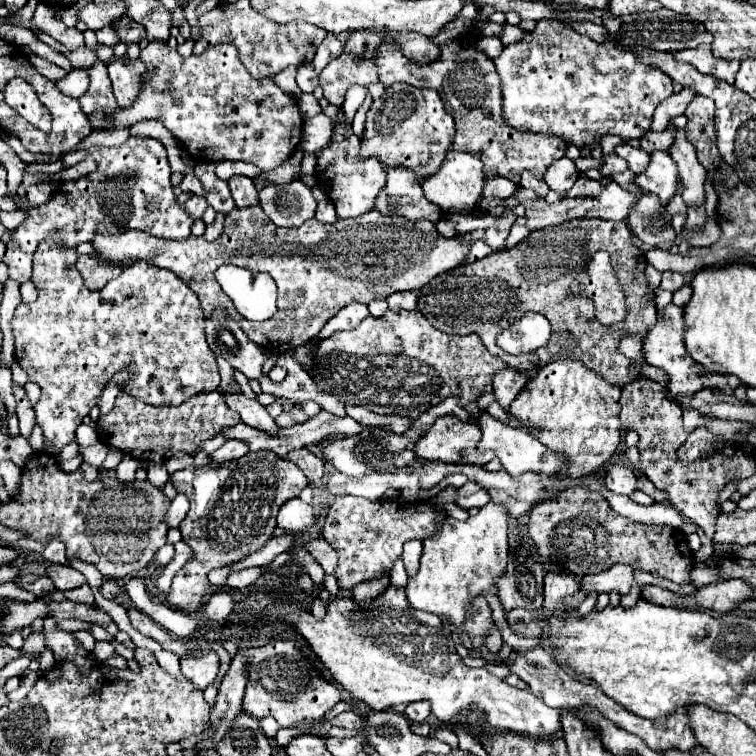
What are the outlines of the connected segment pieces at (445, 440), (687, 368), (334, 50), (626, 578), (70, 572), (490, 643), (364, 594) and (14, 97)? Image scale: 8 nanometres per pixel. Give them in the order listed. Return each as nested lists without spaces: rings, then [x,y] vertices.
[[[441,416],[419,438],[413,452],[421,460],[441,460],[451,464],[477,464],[485,466],[495,458],[493,452],[479,452],[477,442],[481,430],[475,422],[461,422],[455,416]]]
[[[667,304],[663,310],[657,310],[657,322],[647,330],[647,336],[643,338],[643,352],[645,360],[651,366],[657,366],[669,374],[669,386],[667,392],[677,396],[677,394],[695,394],[703,388],[719,388],[723,394],[735,394],[739,386],[745,386],[737,376],[733,374],[707,374],[699,376],[695,370],[695,360],[687,354],[685,342],[683,342],[683,308],[675,304]]]
[[[327,34],[327,36],[325,36],[325,40],[321,42],[321,46],[319,46],[319,50],[317,50],[317,54],[315,54],[313,62],[311,62],[311,66],[315,68],[317,74],[319,74],[333,58],[337,58],[337,56],[341,54],[341,50],[343,50],[343,46],[345,46],[345,40],[347,40],[347,34],[339,34],[339,36]]]
[[[609,566],[599,574],[587,574],[581,578],[583,592],[615,592],[627,594],[633,584],[633,570],[631,566]]]
[[[51,564],[45,568],[45,574],[51,578],[55,588],[59,588],[59,590],[73,590],[73,588],[79,588],[85,584],[85,576],[67,564],[65,566]]]
[[[495,626],[493,632],[485,638],[485,650],[489,652],[499,652],[503,646],[503,640],[501,640],[501,630]]]
[[[389,572],[383,574],[383,578],[373,578],[371,582],[359,582],[359,586],[355,586],[355,590],[353,590],[353,598],[355,598],[355,602],[363,602],[367,598],[375,598],[387,586],[389,586]]]
[[[13,78],[5,88],[5,100],[13,106],[31,126],[41,126],[41,122],[51,122],[49,110],[39,102],[33,86],[23,78]]]

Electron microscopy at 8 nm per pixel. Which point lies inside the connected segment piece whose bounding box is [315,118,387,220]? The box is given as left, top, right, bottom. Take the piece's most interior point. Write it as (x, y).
(352, 184)

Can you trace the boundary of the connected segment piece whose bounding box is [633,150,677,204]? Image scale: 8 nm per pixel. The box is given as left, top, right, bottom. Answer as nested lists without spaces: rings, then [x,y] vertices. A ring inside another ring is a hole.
[[[655,150],[649,158],[647,170],[643,170],[643,174],[633,176],[633,184],[641,186],[643,190],[651,190],[651,194],[657,194],[665,204],[671,200],[675,192],[675,180],[677,180],[675,162],[663,150]]]

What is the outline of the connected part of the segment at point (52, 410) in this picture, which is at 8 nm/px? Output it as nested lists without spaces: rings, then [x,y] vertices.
[[[43,238],[43,242],[39,242],[39,250],[33,254],[33,276],[31,276],[31,282],[35,284],[37,288],[37,300],[31,302],[31,304],[19,304],[17,310],[15,310],[15,316],[11,320],[11,328],[13,328],[13,336],[15,336],[15,358],[17,362],[21,364],[21,368],[27,372],[29,380],[37,382],[41,386],[41,398],[39,402],[33,406],[35,410],[35,416],[37,416],[37,424],[43,428],[43,436],[45,436],[45,452],[57,456],[57,452],[71,444],[75,440],[75,430],[77,426],[83,422],[83,418],[91,412],[91,408],[97,404],[95,400],[99,398],[99,394],[103,392],[103,388],[109,384],[109,380],[113,378],[113,374],[117,370],[129,370],[133,374],[131,382],[125,386],[125,392],[147,402],[147,404],[153,404],[153,406],[159,406],[159,404],[181,404],[185,400],[189,400],[191,396],[203,392],[203,390],[217,390],[219,388],[219,370],[217,370],[217,364],[215,364],[215,358],[213,358],[213,352],[211,348],[207,346],[207,340],[205,340],[205,318],[203,318],[203,310],[201,310],[201,304],[199,304],[199,298],[195,296],[195,292],[191,292],[189,286],[185,286],[183,280],[179,280],[173,272],[169,270],[161,270],[157,266],[151,266],[147,262],[135,262],[133,266],[124,268],[122,274],[111,280],[107,284],[107,288],[103,292],[91,292],[85,284],[83,284],[83,278],[79,274],[79,270],[75,268],[75,262],[77,262],[79,254],[75,248],[71,250],[63,250],[59,246],[59,242],[55,242],[55,238]]]

